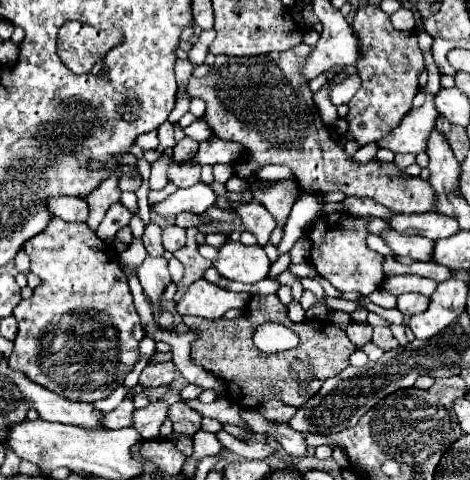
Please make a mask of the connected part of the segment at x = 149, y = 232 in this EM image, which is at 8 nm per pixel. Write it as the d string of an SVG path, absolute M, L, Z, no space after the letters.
M149 223L145 227L145 233L143 233L143 243L145 243L145 249L149 255L163 255L163 245L161 245L161 227L157 223Z

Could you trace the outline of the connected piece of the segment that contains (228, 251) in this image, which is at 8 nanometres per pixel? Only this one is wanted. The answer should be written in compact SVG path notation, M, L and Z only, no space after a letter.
M225 241L219 247L213 267L231 281L257 283L269 275L269 257L259 245L243 245L239 241Z

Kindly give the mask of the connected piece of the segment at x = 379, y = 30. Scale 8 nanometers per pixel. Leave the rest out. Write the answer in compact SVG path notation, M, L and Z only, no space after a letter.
M361 7L351 21L351 29L357 35L361 47L361 57L355 65L361 77L361 87L347 103L347 123L349 137L357 141L359 147L363 147L367 143L377 143L381 137L391 133L401 123L401 119L413 109L411 101L419 93L419 75L423 73L425 63L417 43L417 33L397 31L391 25L389 15L383 13L379 7Z

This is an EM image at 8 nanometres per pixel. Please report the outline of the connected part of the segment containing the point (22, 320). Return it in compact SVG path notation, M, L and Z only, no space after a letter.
M51 219L49 225L37 235L37 237L31 237L23 249L27 251L27 255L31 257L31 273L37 273L41 279L43 279L43 285L35 289L33 297L31 299L23 299L15 309L13 309L13 315L19 323L19 335L15 339L15 347L11 351L11 357L9 357L9 367L15 369L15 371L21 371L25 373L31 381L43 385L45 389L57 393L57 395L63 395L67 397L69 401L87 401L87 403L93 403L93 401L99 401L99 399L105 399L109 397L119 385L123 385L123 379L127 377L127 373L133 369L133 365L139 361L139 341L145 337L145 329L143 329L143 323L135 311L135 305L133 305L133 295L129 291L129 285L127 285L127 277L119 265L119 257L115 253L115 249L111 247L111 243L105 243L101 241L93 229L89 229L87 223L67 223L67 221L61 221L61 219Z

